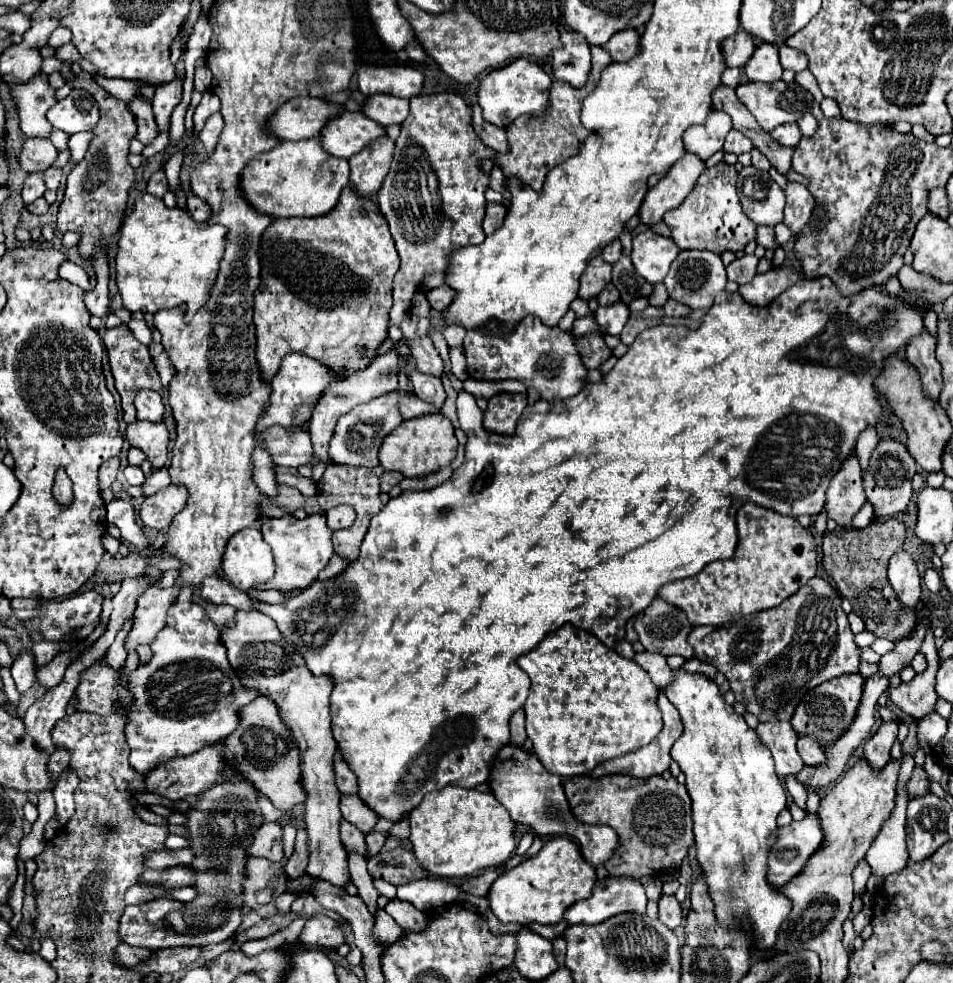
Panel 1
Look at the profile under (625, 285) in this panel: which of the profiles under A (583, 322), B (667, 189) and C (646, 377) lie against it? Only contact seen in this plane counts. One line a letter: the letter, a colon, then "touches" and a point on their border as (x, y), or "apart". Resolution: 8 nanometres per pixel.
A: apart
B: apart
C: apart

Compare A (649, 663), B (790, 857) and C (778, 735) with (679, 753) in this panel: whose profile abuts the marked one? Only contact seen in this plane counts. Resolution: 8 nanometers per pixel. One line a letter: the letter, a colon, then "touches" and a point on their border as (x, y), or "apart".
A: touches (670, 681)
B: touches (767, 860)
C: touches (770, 754)

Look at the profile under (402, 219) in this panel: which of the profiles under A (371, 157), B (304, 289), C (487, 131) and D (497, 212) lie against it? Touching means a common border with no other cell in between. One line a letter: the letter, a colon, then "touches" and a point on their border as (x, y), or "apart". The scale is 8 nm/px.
A: touches (388, 170)
B: touches (397, 253)
C: touches (476, 133)
D: touches (483, 219)

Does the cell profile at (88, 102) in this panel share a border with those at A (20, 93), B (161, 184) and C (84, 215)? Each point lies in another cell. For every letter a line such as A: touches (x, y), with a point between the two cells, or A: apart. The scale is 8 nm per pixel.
A: touches (46, 115)
B: apart
C: touches (95, 101)

